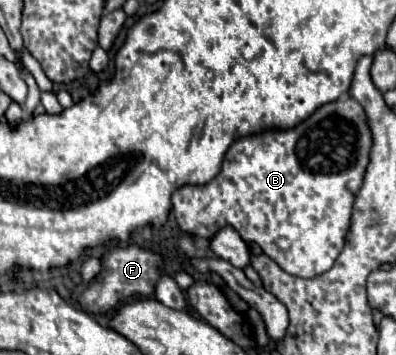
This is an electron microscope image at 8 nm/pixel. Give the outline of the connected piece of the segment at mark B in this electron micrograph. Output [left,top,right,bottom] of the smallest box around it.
[171,96,373,278]

